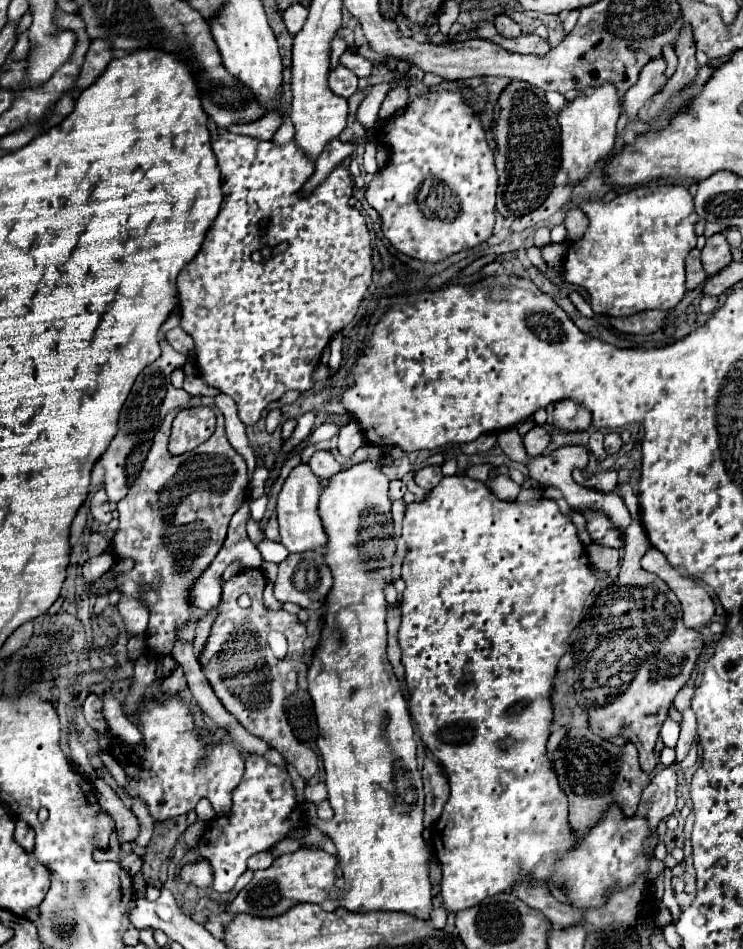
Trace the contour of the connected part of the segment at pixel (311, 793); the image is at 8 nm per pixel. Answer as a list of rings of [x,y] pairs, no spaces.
[[[318,782],[314,786],[306,786],[306,802],[320,804],[326,798],[328,798],[328,792],[326,792],[326,784],[324,782]]]

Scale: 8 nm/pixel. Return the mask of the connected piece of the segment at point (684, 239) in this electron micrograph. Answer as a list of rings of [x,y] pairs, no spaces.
[[[642,186],[610,202],[580,206],[590,218],[586,234],[564,256],[564,278],[586,288],[596,314],[632,316],[644,310],[670,310],[684,292],[684,258],[696,246],[694,198],[684,186]]]

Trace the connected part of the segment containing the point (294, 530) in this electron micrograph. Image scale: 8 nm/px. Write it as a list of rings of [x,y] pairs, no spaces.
[[[300,462],[298,466],[292,468],[288,478],[282,484],[282,490],[278,492],[278,502],[276,502],[276,514],[278,514],[278,524],[280,524],[280,538],[282,544],[288,548],[288,552],[306,552],[312,548],[320,548],[326,544],[324,528],[318,516],[318,498],[320,498],[320,480],[312,474],[310,466]]]

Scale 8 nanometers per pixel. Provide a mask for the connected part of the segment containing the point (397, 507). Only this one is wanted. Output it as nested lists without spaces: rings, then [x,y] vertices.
[[[404,500],[392,502],[392,518],[394,518],[394,534],[398,538],[400,530],[402,530],[402,518],[404,518]]]

